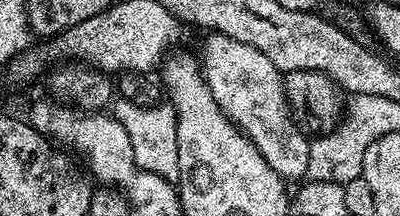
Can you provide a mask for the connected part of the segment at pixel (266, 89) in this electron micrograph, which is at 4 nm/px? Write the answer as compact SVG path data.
M209 33L204 37L206 38L205 48L199 51L201 73L219 109L223 109L226 117L253 142L255 149L263 153L263 161L267 161L267 165L271 165L271 169L275 169L275 173L279 173L282 179L292 181L300 175L304 176L309 169L311 139L303 130L302 124L293 118L293 113L289 109L289 102L285 96L283 72L252 45L243 45L231 37L216 33Z

